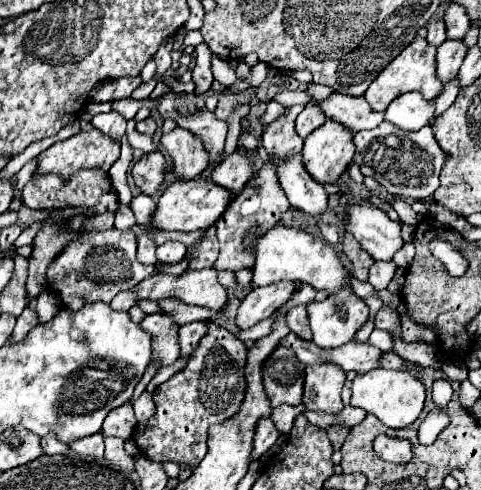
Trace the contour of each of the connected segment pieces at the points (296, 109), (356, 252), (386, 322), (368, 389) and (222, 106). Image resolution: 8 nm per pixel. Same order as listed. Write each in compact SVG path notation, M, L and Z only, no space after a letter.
M288 106L282 116L278 116L272 124L266 126L262 134L262 146L274 158L292 156L294 152L302 150L304 140L294 130L294 120L300 112L302 112L302 106Z
M350 232L344 234L342 250L344 250L346 258L348 258L350 264L352 264L352 276L354 276L356 280L362 280L362 282L364 282L366 276L368 276L370 266L372 266L376 260L360 246L360 242L358 242Z
M382 306L376 314L374 324L376 324L378 330L386 330L392 336L402 338L402 320L400 320L400 315L396 310L388 306Z
M376 368L362 376L356 376L352 382L350 404L364 408L368 414L374 414L388 428L406 428L422 412L426 400L426 389L412 372L394 372Z
M250 88L250 90L246 90L246 92L242 92L242 94L224 94L222 98L220 98L220 102L218 102L218 108L216 108L216 116L218 116L218 120L226 120L226 116L238 106L238 104L246 104L248 100L250 100L250 96L254 96L256 94L256 88Z

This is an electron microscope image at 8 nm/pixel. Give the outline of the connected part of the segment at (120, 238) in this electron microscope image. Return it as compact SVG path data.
M120 230L110 232L98 232L90 236L82 236L82 240L76 240L50 264L48 272L48 290L58 292L62 304L74 312L78 312L84 304L90 302L112 302L112 298L122 292L134 288L144 278L152 276L156 272L156 266L150 264L150 268L136 258L136 236L132 230L126 230L120 234Z

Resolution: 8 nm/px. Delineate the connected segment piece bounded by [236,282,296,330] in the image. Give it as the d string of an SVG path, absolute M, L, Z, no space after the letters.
M276 282L272 286L250 290L238 308L238 316L236 316L238 328L246 330L264 318L270 318L274 310L278 310L286 300L290 300L294 286L296 284L290 282Z

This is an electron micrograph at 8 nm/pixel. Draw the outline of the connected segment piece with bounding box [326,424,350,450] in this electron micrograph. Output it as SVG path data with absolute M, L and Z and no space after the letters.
M340 424L326 428L326 434L328 434L328 438L330 438L330 442L332 442L332 446L334 446L336 450L340 450L340 446L342 446L342 442L344 442L344 438L346 438L348 432L350 432L350 428L340 426Z

